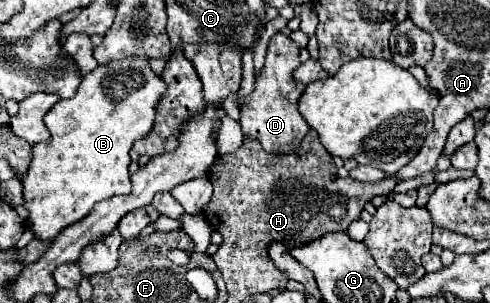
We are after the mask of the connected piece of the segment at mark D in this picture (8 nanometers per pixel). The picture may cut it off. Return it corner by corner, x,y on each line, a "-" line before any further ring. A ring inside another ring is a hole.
274,34
268,44
268,54
260,76
256,76
256,88
244,98
240,108
240,126
244,136
256,138
266,152
290,154
302,144
302,138
310,130
298,110
298,100
304,86
292,78
292,72
300,66
300,48
284,34

